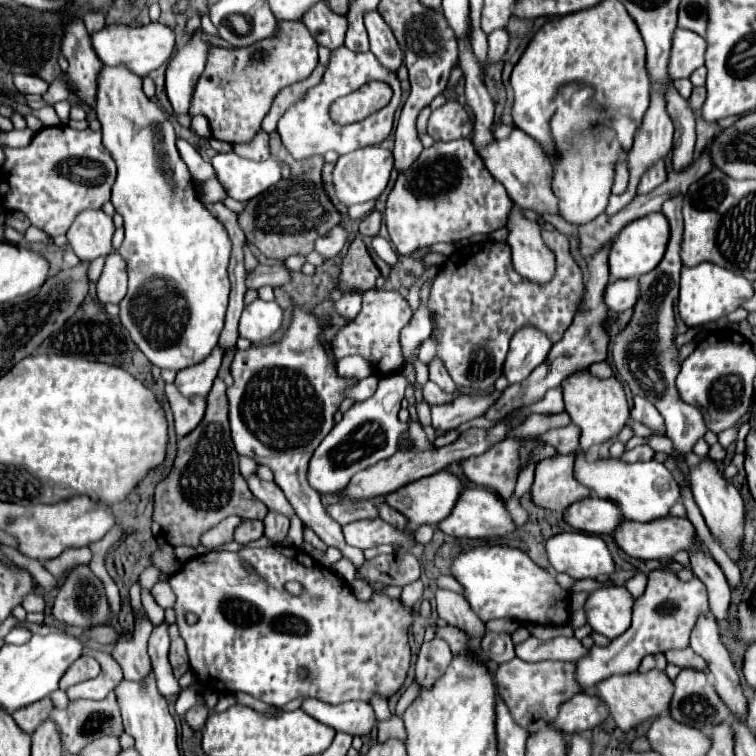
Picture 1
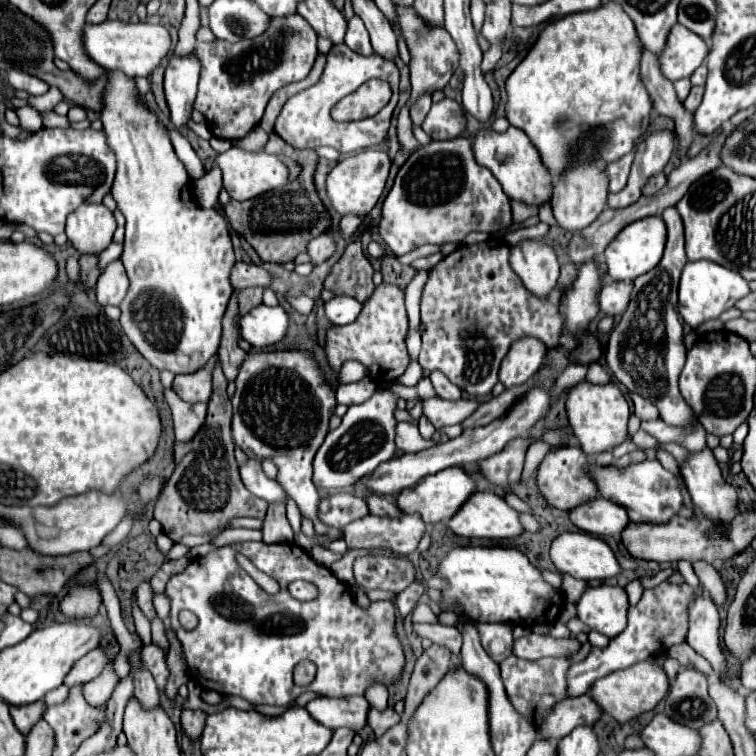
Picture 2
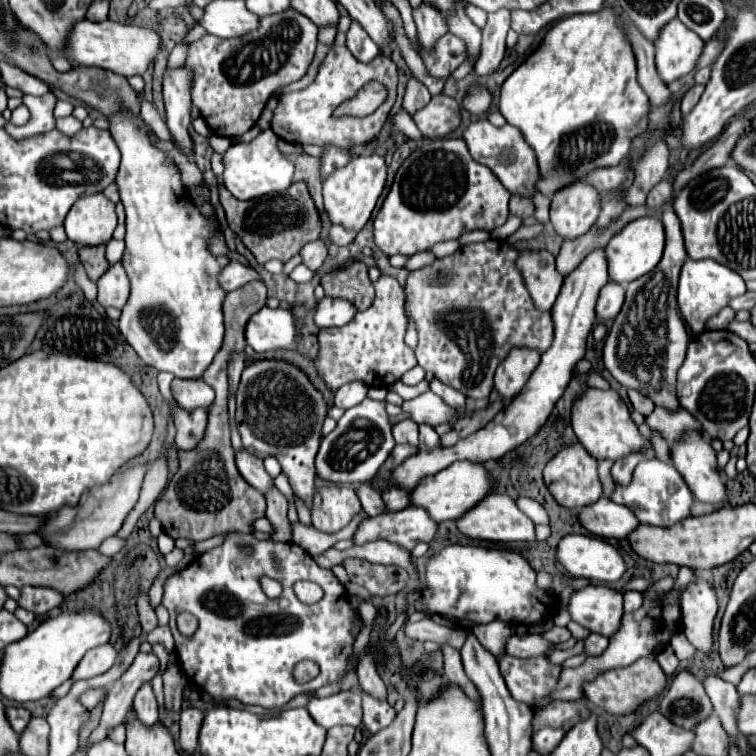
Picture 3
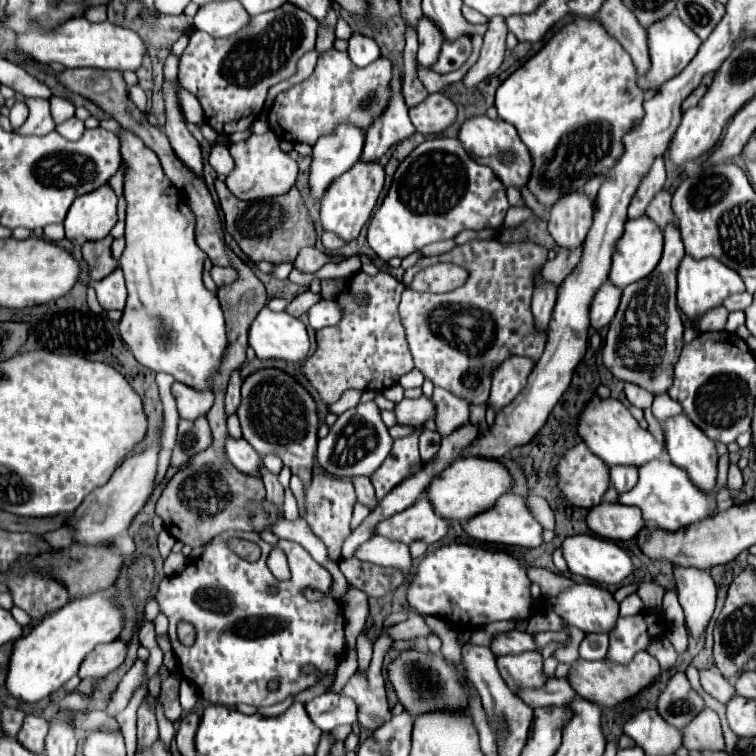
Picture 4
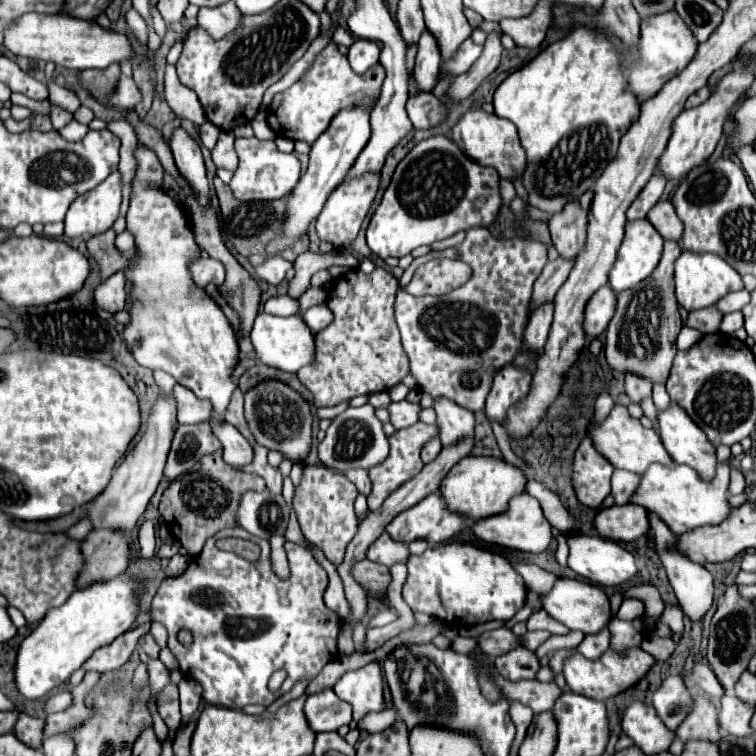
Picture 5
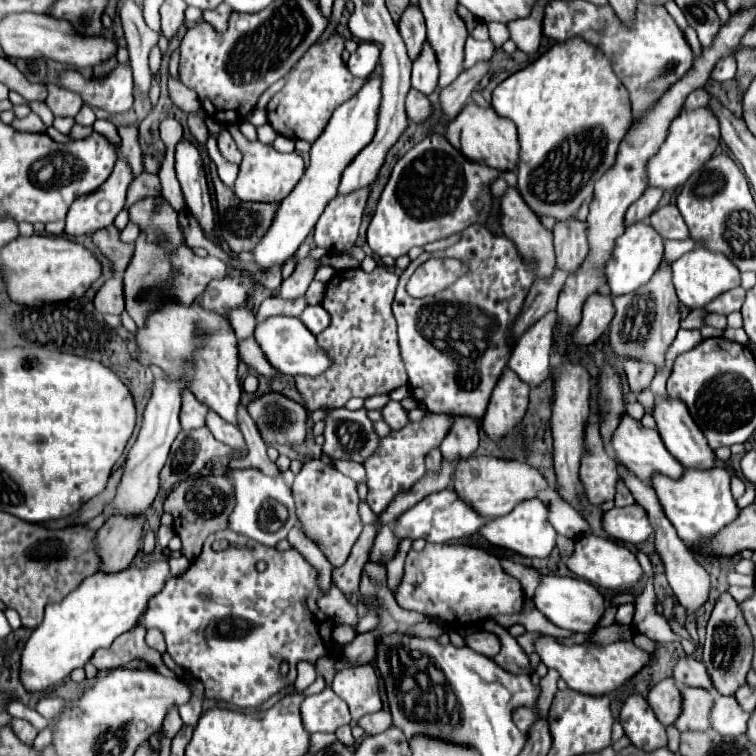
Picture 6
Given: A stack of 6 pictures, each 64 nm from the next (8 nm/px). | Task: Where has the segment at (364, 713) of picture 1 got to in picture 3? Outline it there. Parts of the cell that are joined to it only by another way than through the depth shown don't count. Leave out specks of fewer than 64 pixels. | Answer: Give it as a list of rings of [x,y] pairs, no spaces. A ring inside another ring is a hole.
[[[338,692],[326,698],[312,698],[306,708],[310,716],[326,730],[338,724],[348,724],[354,728],[362,724],[360,692]]]

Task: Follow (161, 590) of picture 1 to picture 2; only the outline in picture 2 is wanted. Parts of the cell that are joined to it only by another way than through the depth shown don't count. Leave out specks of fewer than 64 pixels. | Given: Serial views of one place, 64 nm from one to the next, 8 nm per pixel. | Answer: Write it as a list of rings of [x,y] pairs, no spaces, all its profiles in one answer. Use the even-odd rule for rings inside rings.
[[[154,592],[154,608],[156,608],[160,618],[168,616],[168,612],[170,612],[170,598],[166,596],[166,592],[160,592],[160,594]]]

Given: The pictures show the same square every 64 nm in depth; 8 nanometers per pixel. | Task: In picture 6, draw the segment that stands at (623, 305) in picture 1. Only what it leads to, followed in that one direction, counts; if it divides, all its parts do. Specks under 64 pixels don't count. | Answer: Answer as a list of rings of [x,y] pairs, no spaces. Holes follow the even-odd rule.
[[[596,292],[592,294],[582,312],[582,322],[576,326],[574,332],[574,344],[592,344],[596,342],[604,330],[610,326],[614,318],[614,304],[612,304],[612,294],[608,292]]]

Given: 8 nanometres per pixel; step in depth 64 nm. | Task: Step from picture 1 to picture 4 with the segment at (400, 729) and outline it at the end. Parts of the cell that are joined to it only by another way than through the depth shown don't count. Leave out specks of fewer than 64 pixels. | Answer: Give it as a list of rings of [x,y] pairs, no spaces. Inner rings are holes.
[[[388,628],[382,630],[382,638],[376,640],[374,644],[374,656],[372,664],[368,668],[368,674],[354,674],[348,684],[342,688],[340,694],[352,696],[358,704],[358,722],[360,726],[368,730],[376,730],[376,718],[388,722],[392,718],[388,700],[386,700],[386,690],[384,690],[384,678],[382,678],[382,658],[388,652],[388,642],[392,642],[392,636],[386,632]]]

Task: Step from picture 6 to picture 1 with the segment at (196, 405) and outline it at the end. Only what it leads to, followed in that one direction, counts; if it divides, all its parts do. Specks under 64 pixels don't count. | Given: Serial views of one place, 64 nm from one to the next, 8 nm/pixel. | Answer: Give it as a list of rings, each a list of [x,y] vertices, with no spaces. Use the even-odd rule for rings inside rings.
[[[216,346],[206,360],[198,362],[194,366],[188,366],[188,368],[178,370],[176,382],[174,382],[178,386],[178,390],[184,396],[192,396],[192,394],[206,396],[210,392],[210,388],[212,388],[212,382],[214,382],[216,374],[218,374],[222,356],[224,356],[222,348]]]

